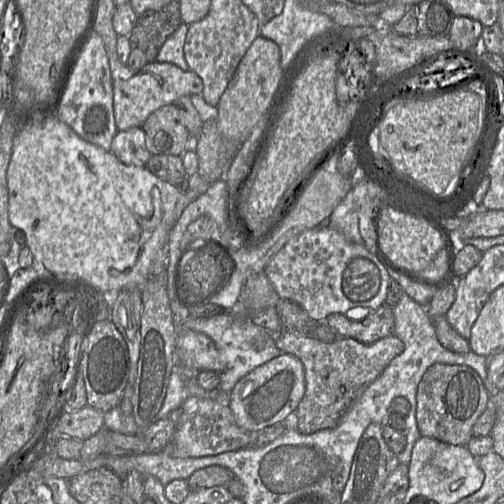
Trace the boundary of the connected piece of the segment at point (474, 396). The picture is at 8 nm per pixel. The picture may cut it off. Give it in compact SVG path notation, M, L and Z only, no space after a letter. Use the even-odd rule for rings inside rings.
M435 363L422 376L416 395L416 422L422 436L466 446L473 426L485 411L491 395L478 373L465 365Z

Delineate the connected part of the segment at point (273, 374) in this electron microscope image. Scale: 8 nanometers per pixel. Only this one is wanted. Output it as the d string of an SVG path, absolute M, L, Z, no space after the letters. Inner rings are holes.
M281 354L241 378L228 394L228 406L238 426L257 431L282 422L294 413L305 391L302 361L292 354Z

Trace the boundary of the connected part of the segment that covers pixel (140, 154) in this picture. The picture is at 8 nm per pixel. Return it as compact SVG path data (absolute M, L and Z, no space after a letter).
M141 127L118 131L109 150L125 164L145 167L151 153L145 145L145 133Z

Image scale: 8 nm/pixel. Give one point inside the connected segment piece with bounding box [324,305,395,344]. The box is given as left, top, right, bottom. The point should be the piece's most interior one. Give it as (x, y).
(379, 323)

